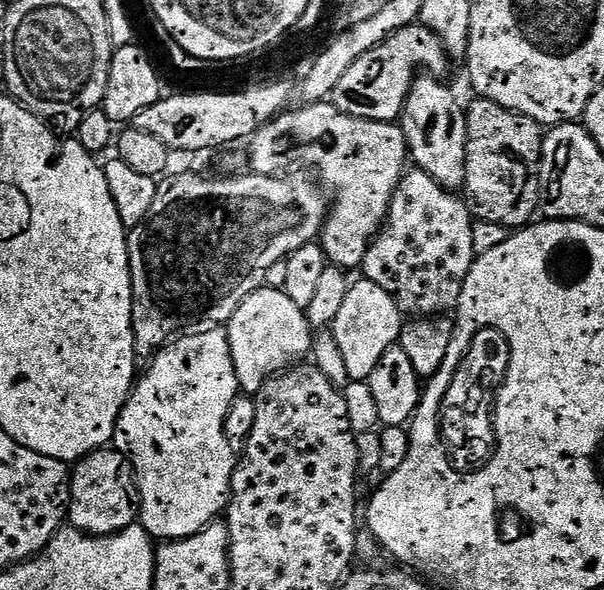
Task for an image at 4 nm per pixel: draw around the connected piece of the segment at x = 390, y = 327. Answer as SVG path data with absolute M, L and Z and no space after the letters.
M359 279L359 282L356 280L350 284L347 298L331 324L331 330L352 382L364 382L369 379L383 353L389 351L400 340L404 324L401 311L385 289L366 279Z

